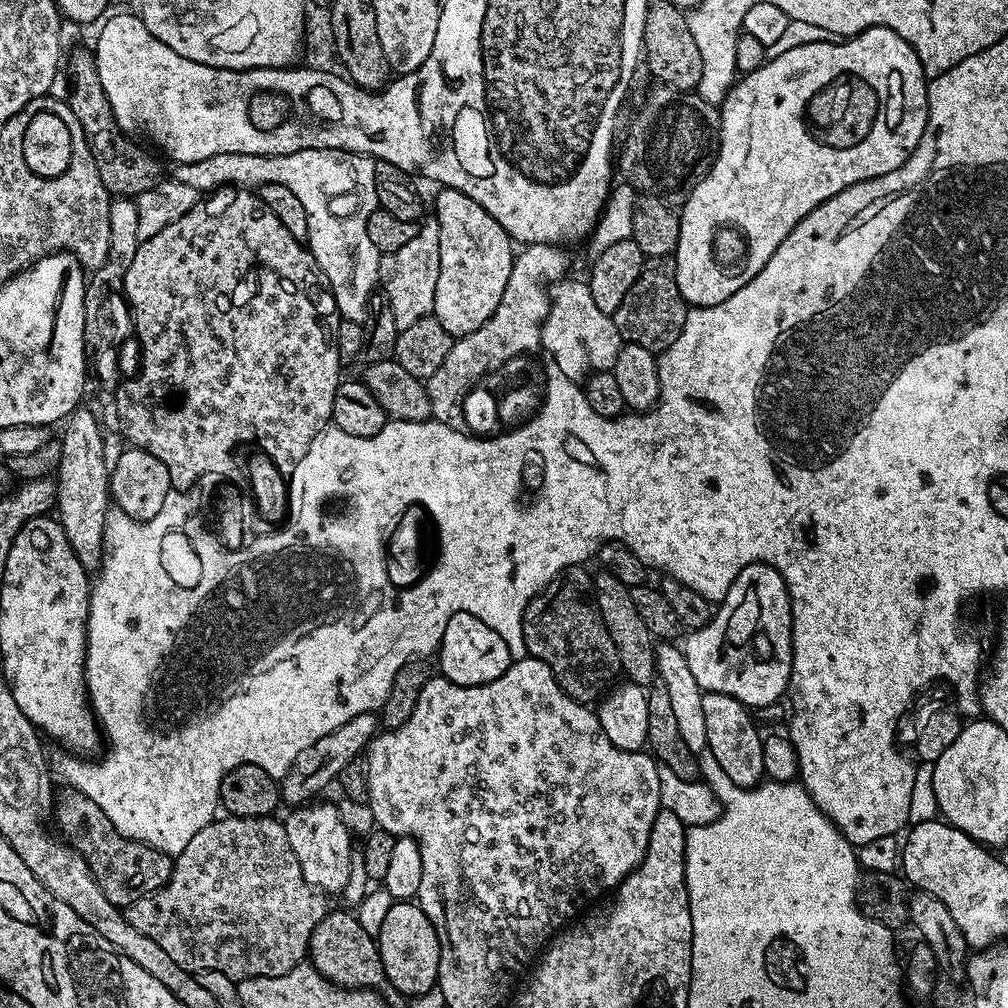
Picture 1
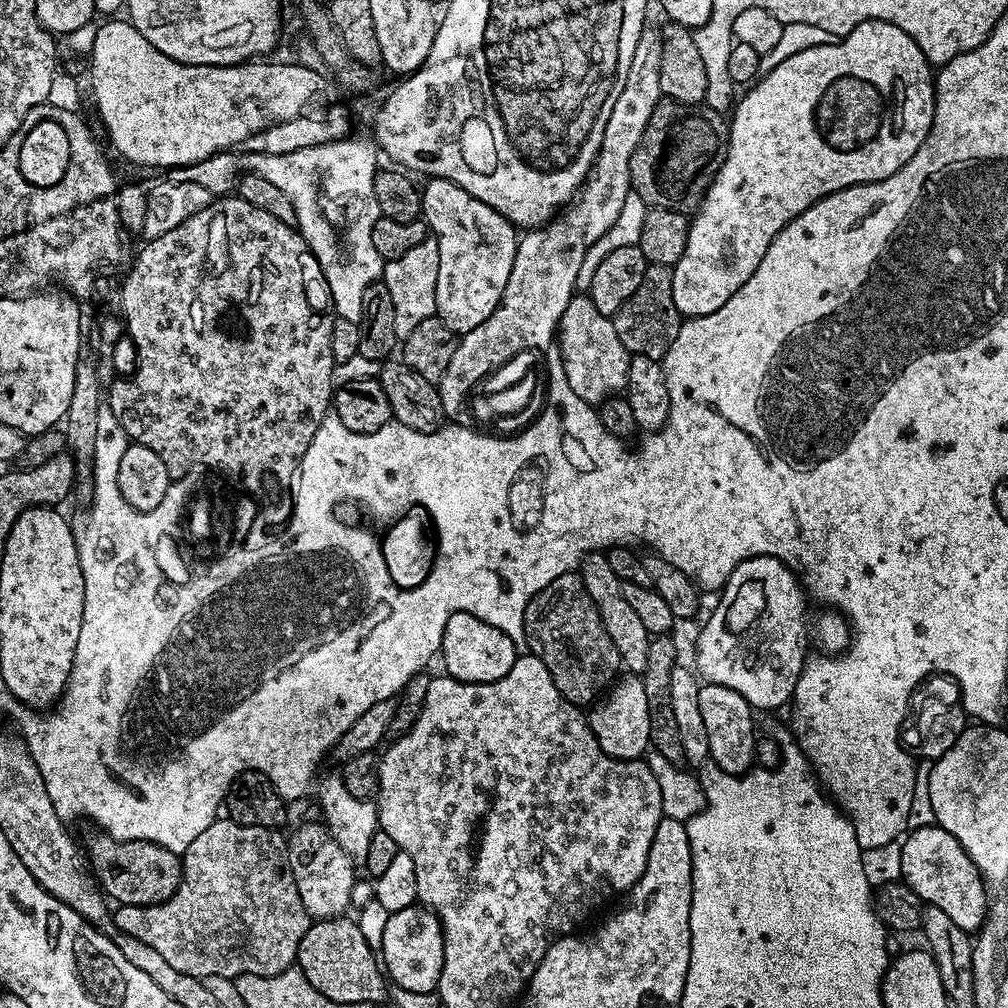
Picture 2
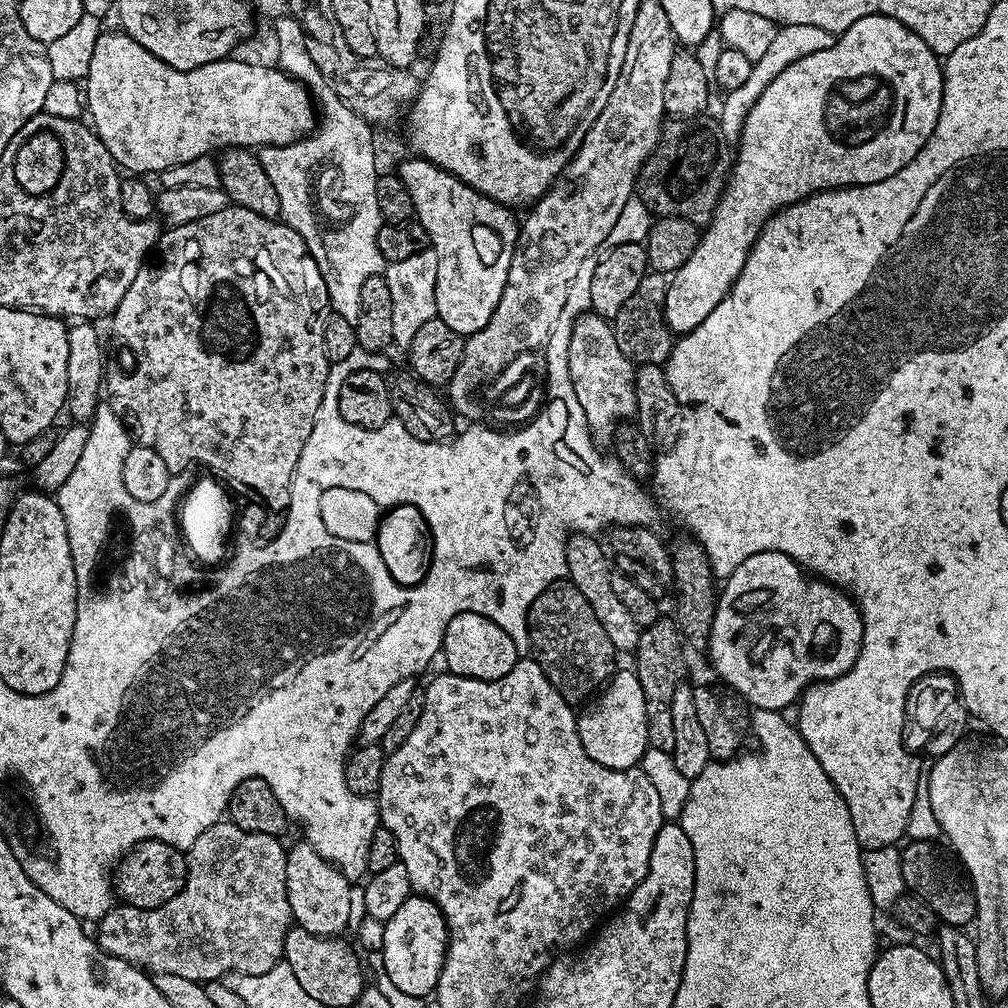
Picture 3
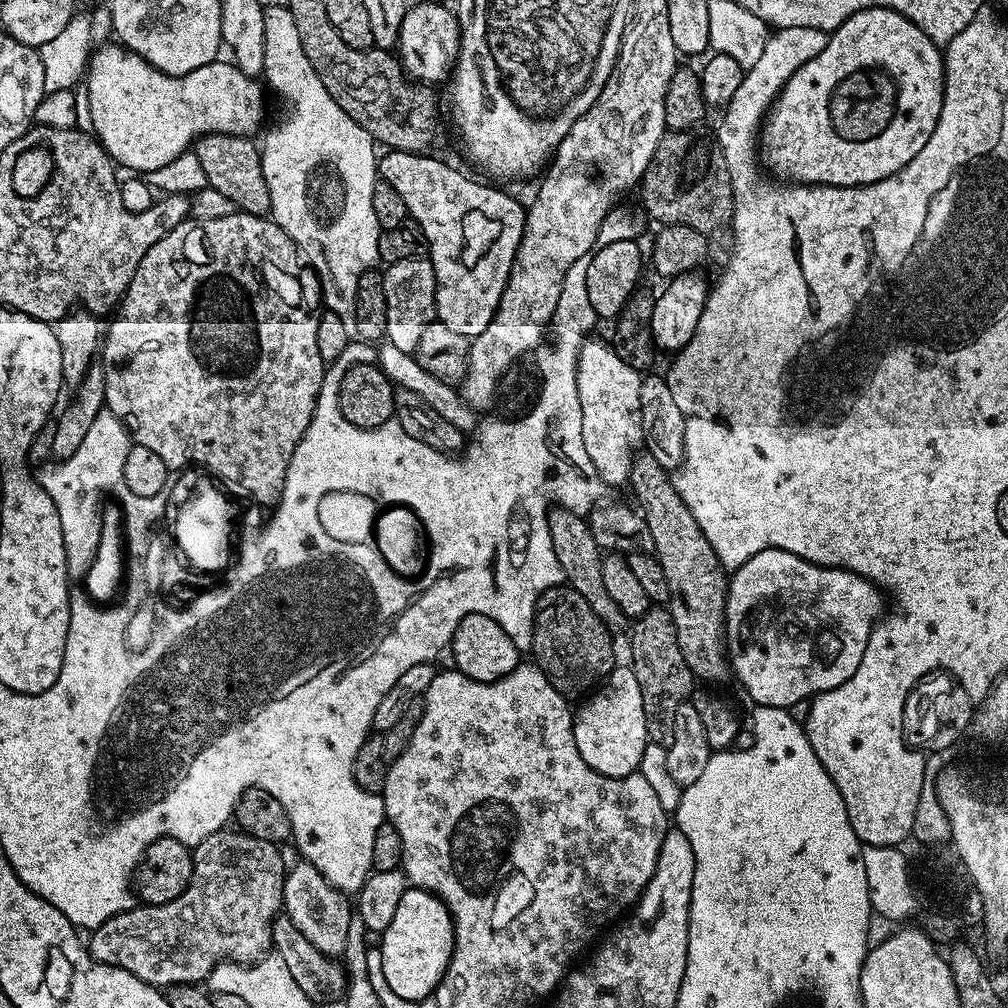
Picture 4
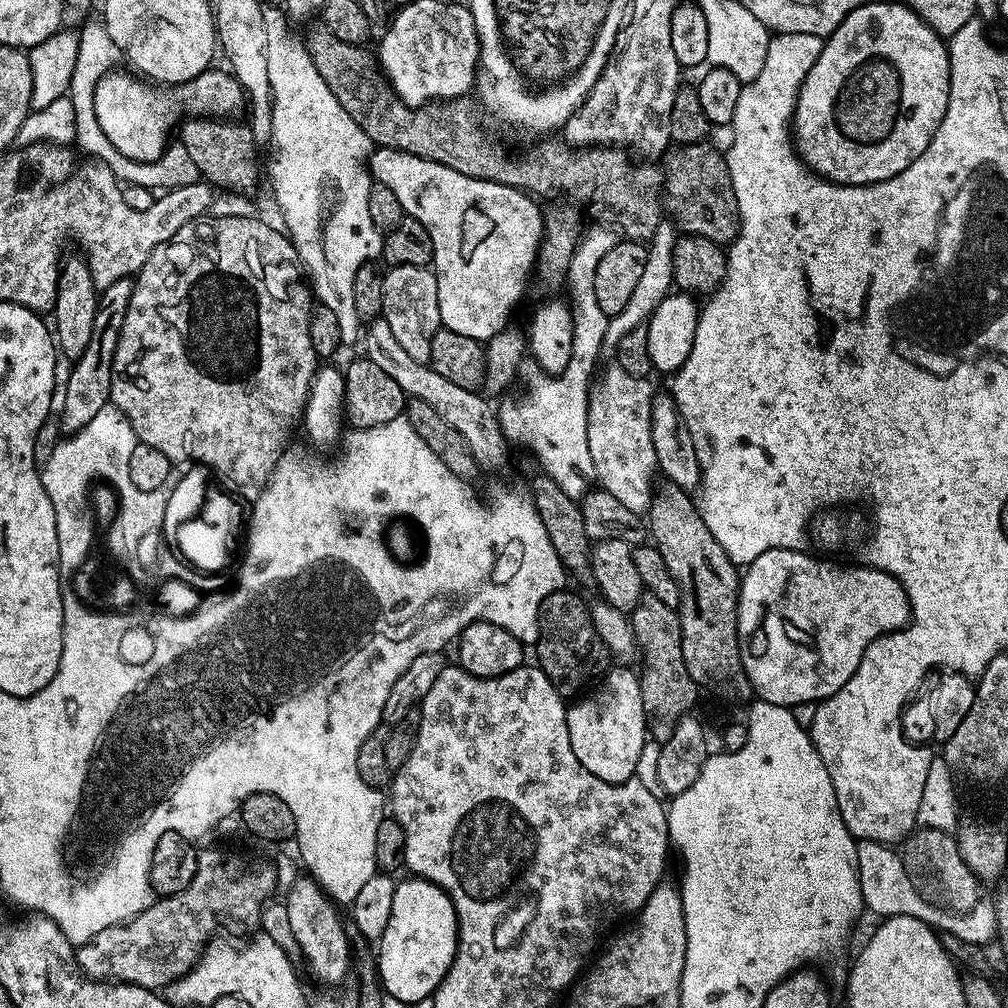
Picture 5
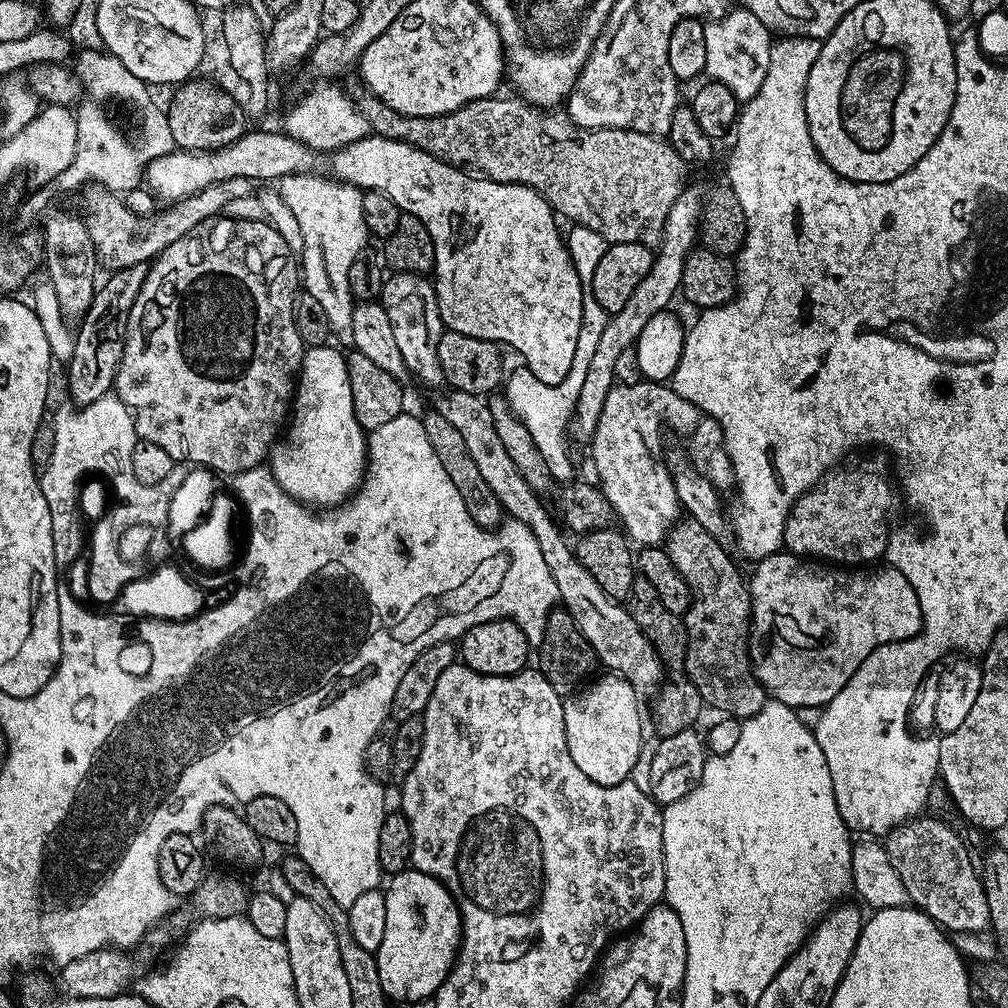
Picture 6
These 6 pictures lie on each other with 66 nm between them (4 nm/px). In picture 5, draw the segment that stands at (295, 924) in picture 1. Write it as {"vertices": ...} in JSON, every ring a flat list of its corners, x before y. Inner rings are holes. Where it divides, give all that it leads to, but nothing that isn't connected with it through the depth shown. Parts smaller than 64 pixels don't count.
{"vertices":[[201,847,198,852,198,870,194,870,194,878,190,882,190,886,186,886,186,890,182,890,173,896,165,896,157,899,149,908,142,910,142,914,138,914,133,920,129,920,127,924,115,924,106,930,98,930,98,934,94,934,94,938,90,938,85,944,81,944,75,949,76,967,90,980,119,982,121,984,137,984,143,988,151,988,153,990,167,989,169,984,173,984,176,980,181,980,196,967,196,962,200,959,206,945,217,935,216,927,218,927,219,924,233,924,236,928,253,927,253,929,255,929,257,925,259,925,260,912,263,911,264,905,273,899,274,894,272,894,272,891,274,891,275,888,276,868,270,861,263,860,260,856,239,856,238,853,227,852,224,848]]}

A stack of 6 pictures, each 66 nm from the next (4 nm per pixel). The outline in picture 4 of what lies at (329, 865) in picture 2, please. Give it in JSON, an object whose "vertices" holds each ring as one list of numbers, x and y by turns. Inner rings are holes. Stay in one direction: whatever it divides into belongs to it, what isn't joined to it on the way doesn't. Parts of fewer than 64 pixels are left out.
{"vertices":[[299,863,293,868,291,865,284,877,283,911,302,932,303,937,312,942,324,956,343,957,346,933,350,931,350,918,354,914,353,905,349,897,339,892,313,864]]}

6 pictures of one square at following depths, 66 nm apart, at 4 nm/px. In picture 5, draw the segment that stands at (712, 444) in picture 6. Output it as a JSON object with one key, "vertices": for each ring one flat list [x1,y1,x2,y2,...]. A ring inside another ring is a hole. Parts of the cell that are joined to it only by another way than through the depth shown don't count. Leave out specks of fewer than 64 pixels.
{"vertices":[[615,362,600,376,600,385,588,394,588,453,594,480,601,489,639,514,652,505,654,481,658,476,654,443,651,438,652,380,634,377]]}

